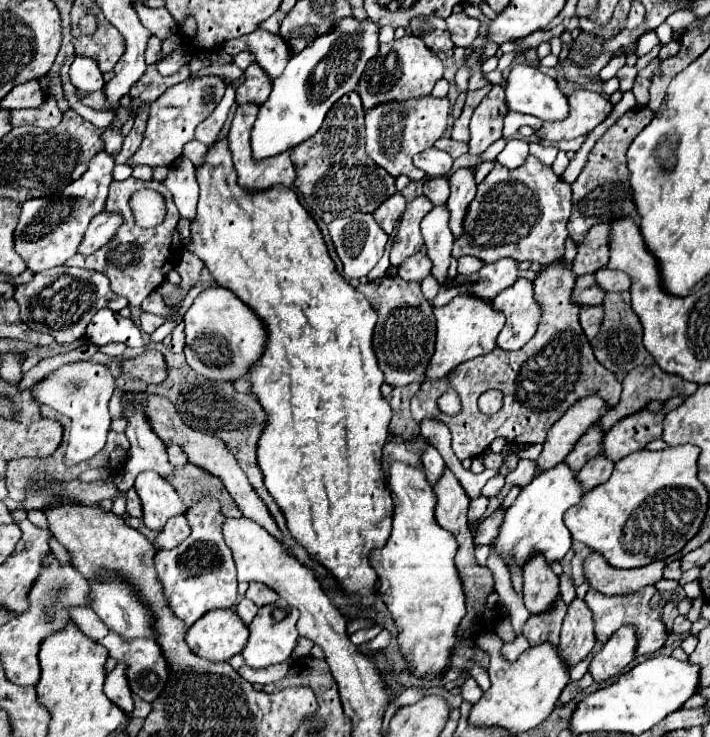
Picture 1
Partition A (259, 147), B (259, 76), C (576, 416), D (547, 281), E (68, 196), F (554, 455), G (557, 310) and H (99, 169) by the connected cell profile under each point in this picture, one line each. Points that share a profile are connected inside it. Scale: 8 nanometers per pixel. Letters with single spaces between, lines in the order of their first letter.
A
B
C F
D G
E H

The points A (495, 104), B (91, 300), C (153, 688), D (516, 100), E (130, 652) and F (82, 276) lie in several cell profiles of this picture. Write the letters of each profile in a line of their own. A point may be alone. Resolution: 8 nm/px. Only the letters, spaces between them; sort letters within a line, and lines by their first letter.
A
B F
C E
D

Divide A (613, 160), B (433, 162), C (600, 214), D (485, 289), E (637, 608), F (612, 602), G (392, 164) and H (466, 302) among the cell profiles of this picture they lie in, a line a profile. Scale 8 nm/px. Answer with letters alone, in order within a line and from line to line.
A C
B
D
E F
G
H

